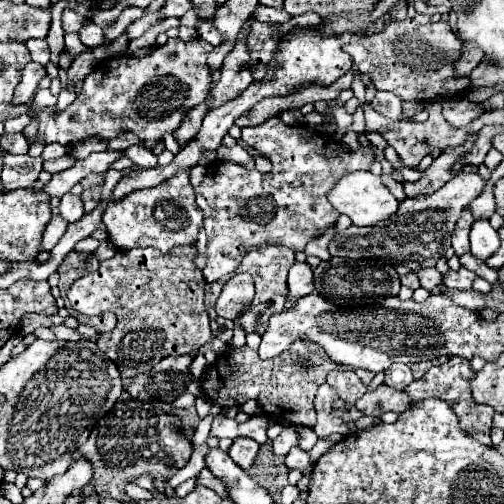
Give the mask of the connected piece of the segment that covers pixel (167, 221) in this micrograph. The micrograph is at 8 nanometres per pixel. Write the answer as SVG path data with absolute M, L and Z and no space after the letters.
M182 171L154 189L134 191L124 199L110 203L102 215L110 243L116 249L156 247L162 253L170 253L184 245L196 245L204 215L194 201L194 187L190 185L188 175L190 171Z

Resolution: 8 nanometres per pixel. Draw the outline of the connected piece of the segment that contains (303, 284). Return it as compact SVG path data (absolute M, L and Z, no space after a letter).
M294 263L290 273L288 273L288 289L290 297L300 299L306 297L314 291L314 281L312 281L312 269L308 263Z

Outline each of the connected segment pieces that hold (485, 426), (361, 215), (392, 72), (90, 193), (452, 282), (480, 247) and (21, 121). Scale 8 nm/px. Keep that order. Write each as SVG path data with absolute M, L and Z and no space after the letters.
M452 357L452 359L448 359L448 361L442 363L442 365L430 367L420 379L412 381L404 391L410 395L412 403L418 403L418 401L428 399L428 397L436 397L436 399L446 401L446 403L452 407L452 411L460 417L460 423L462 423L462 427L464 427L466 431L470 431L480 443L492 445L490 429L492 429L494 409L488 407L488 405L478 405L478 403L474 403L474 399L472 399L472 395L470 395L470 389L468 389L470 375L474 375L474 371L470 369L468 359L464 359L464 357Z
M354 171L354 173L344 175L342 181L330 191L328 199L340 213L348 215L352 219L352 223L358 227L374 225L374 223L394 215L398 209L396 197L390 193L390 189L384 185L384 181L378 175L372 175L370 171Z
M410 17L394 21L376 35L354 37L344 51L352 55L354 65L372 79L378 91L390 91L404 101L448 99L468 89L468 77L454 77L454 61L460 57L462 43L458 43L458 37L444 21L432 25L420 25Z
M102 187L86 189L86 191L80 195L80 199L82 199L82 203L84 203L84 213L90 213L90 211L96 209L98 199L100 199L100 189L102 189Z
M460 269L460 271L448 271L448 275L444 277L444 285L450 287L450 289L472 289L472 283L476 279L476 273L474 271L468 271L468 269Z
M486 219L474 221L472 231L470 231L470 245L472 245L472 255L476 259L486 261L490 255L494 255L500 247L500 239L496 229L490 227Z
M28 112L13 119L9 119L4 123L4 129L8 133L22 132L23 129L29 124L30 117Z

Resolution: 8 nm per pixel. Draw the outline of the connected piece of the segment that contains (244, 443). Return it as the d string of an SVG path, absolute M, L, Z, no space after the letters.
M240 437L240 439L234 441L234 445L228 449L228 453L230 453L232 461L234 461L240 469L248 471L248 469L252 467L252 463L254 463L256 455L258 455L258 447L260 447L260 445L258 445L256 441L252 441L252 439L248 439L248 437Z

